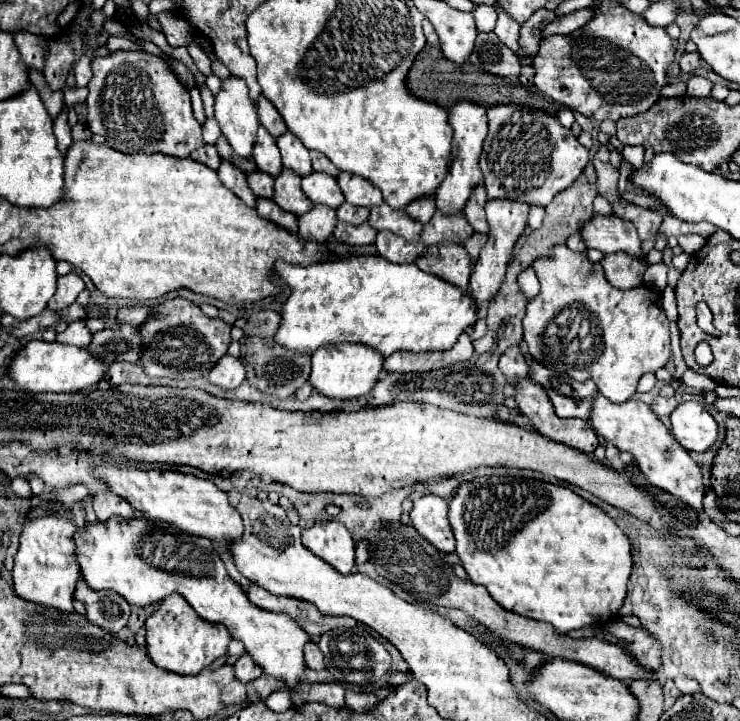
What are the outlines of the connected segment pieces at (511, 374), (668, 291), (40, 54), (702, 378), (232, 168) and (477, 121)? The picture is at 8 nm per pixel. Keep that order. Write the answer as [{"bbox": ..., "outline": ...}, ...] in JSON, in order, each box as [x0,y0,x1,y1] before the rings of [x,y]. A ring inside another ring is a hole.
[{"bbox":[500,345,528,383],"outline":[[[518,345],[508,347],[502,357],[500,357],[500,369],[502,373],[508,377],[510,383],[514,383],[516,379],[522,379],[528,375],[528,363],[526,363],[526,355],[522,353],[522,349]]]},{"bbox":[661,287,678,321],"outline":[[[666,287],[662,291],[661,304],[664,307],[664,313],[670,321],[676,321],[678,319],[678,313],[676,313],[676,299],[674,290],[670,287]]]},{"bbox":[13,31,46,72],"outline":[[[18,31],[13,36],[26,65],[43,72],[45,65],[44,51],[46,49],[44,41],[26,31]]]},{"bbox":[680,369,718,393],"outline":[[[686,369],[686,371],[680,375],[680,381],[682,381],[684,385],[692,387],[692,389],[698,391],[698,393],[714,391],[718,385],[718,383],[711,377],[700,373],[692,373],[690,369]]]},{"bbox":[218,161,256,207],"outline":[[[222,161],[220,167],[218,167],[218,175],[220,175],[220,181],[230,191],[236,191],[236,197],[240,197],[246,205],[254,207],[256,197],[254,197],[254,193],[250,191],[250,187],[246,183],[246,175],[232,161]]]},{"bbox":[436,103,488,213],"outline":[[[454,103],[448,111],[448,121],[454,129],[452,139],[452,161],[448,167],[448,175],[436,189],[436,207],[444,213],[456,213],[464,209],[470,191],[476,187],[478,181],[482,181],[482,171],[478,167],[478,157],[482,153],[482,143],[488,131],[486,123],[486,109],[476,103]]]}]

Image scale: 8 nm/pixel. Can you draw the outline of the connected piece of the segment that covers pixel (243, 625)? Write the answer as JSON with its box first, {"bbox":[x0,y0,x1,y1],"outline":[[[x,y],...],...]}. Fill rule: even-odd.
{"bbox":[74,517,312,683],"outline":[[[124,517],[90,523],[80,535],[74,535],[74,543],[80,575],[92,589],[116,591],[138,607],[160,603],[170,593],[180,593],[202,619],[222,623],[234,639],[242,641],[266,675],[280,677],[286,683],[300,683],[306,669],[302,649],[312,637],[288,615],[264,611],[248,601],[246,591],[230,579],[220,559],[222,547],[218,543],[158,529],[148,519]]]}

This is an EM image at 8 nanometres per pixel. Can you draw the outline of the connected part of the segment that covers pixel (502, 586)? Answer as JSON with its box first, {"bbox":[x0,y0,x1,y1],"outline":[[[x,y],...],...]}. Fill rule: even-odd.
{"bbox":[448,475,632,633],"outline":[[[512,475],[476,477],[458,487],[450,501],[448,519],[456,537],[456,553],[470,581],[484,585],[490,597],[506,611],[546,621],[558,633],[586,625],[606,625],[618,617],[632,571],[630,541],[600,507],[588,503],[572,489]]]}

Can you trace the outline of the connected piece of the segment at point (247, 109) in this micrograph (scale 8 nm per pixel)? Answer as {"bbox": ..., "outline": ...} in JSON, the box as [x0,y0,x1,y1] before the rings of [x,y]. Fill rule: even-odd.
{"bbox":[214,75,260,157],"outline":[[[230,75],[228,79],[222,81],[222,89],[214,95],[214,119],[218,121],[218,125],[222,129],[222,135],[228,139],[232,149],[242,157],[250,157],[260,123],[258,123],[256,105],[248,97],[248,87],[246,87],[244,81],[240,81],[240,77]]]}

